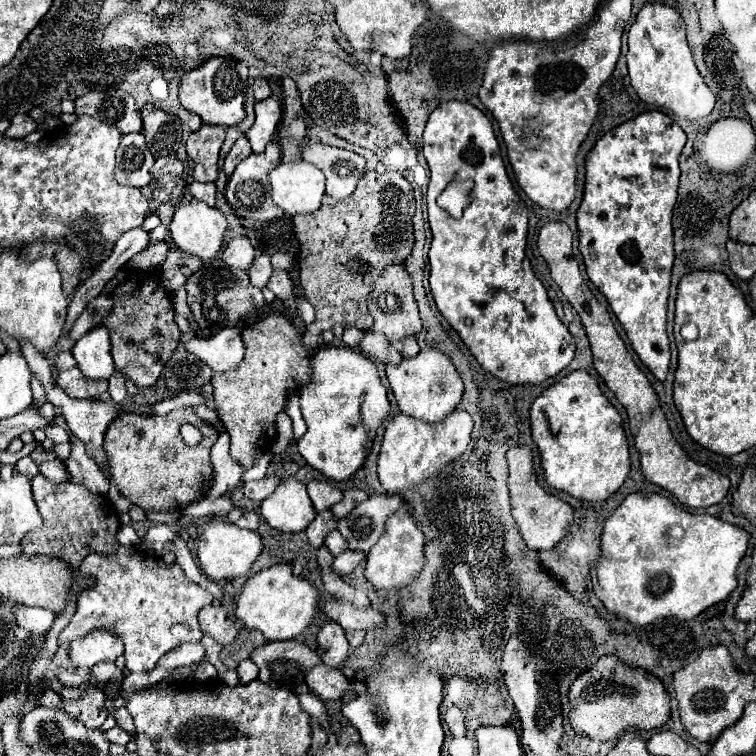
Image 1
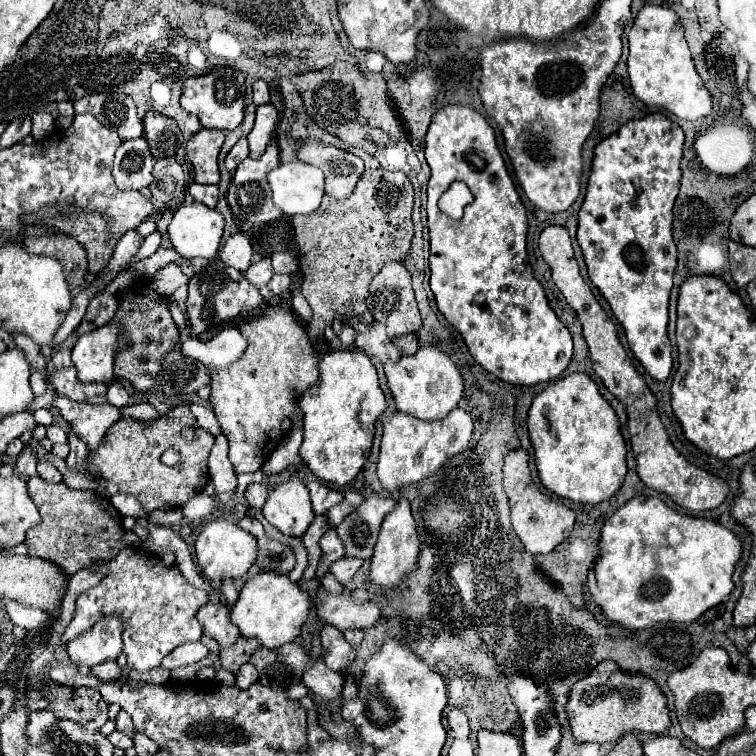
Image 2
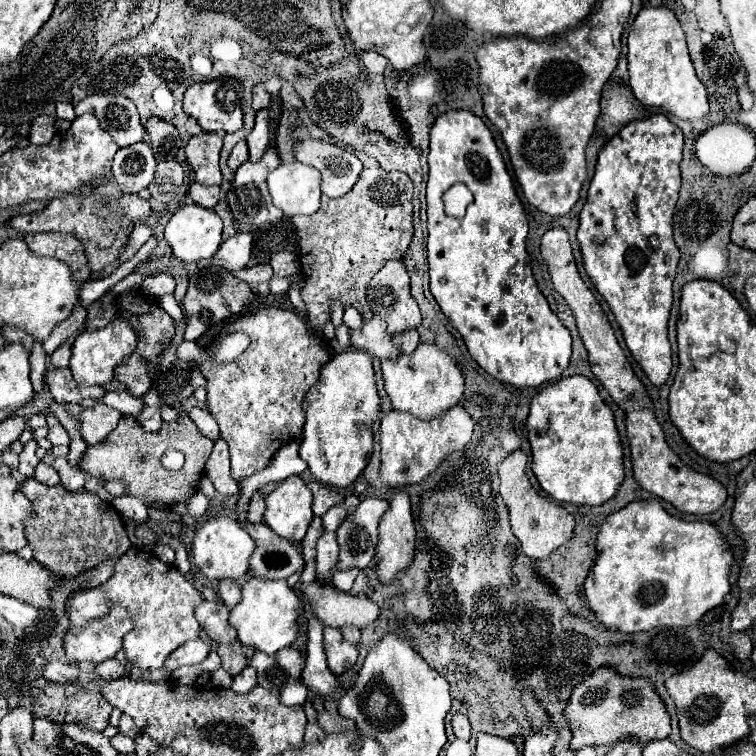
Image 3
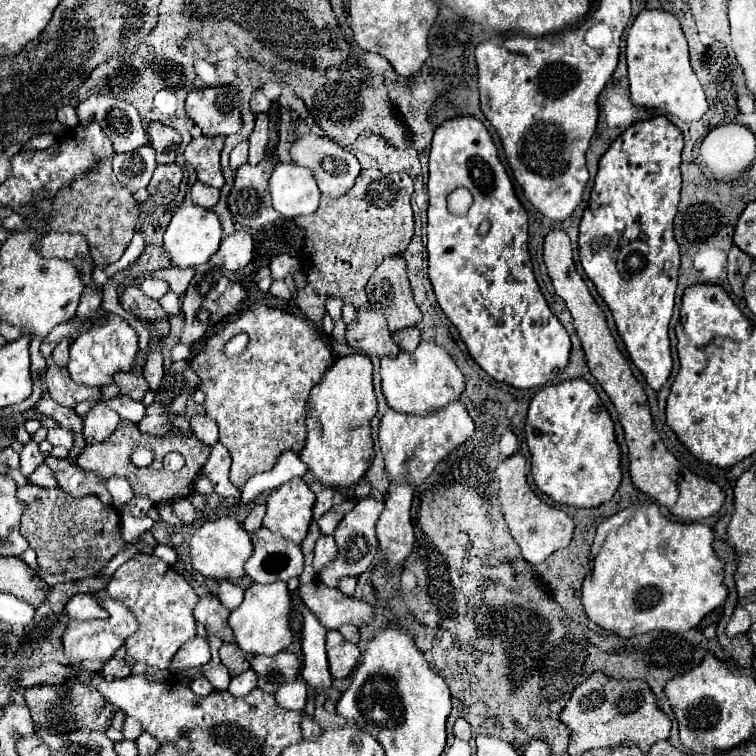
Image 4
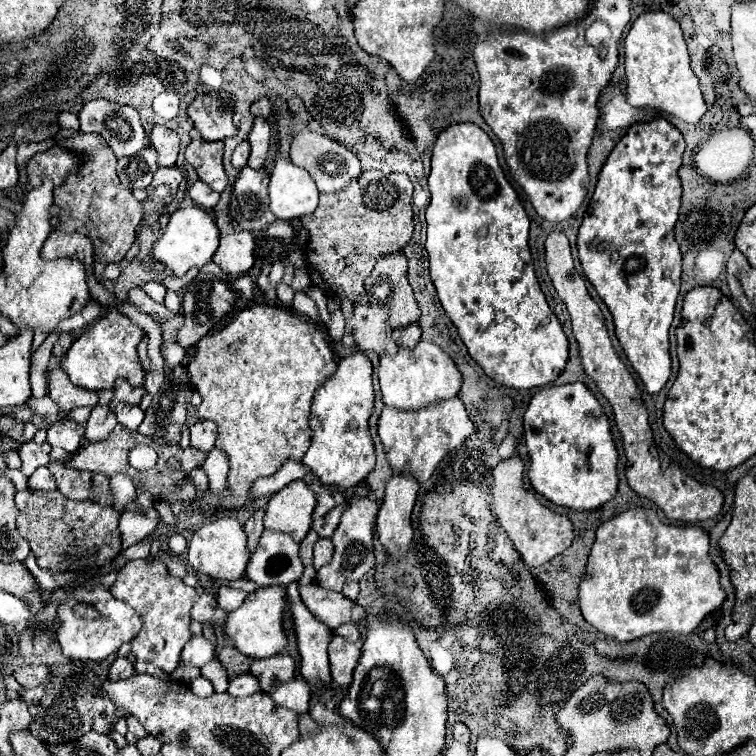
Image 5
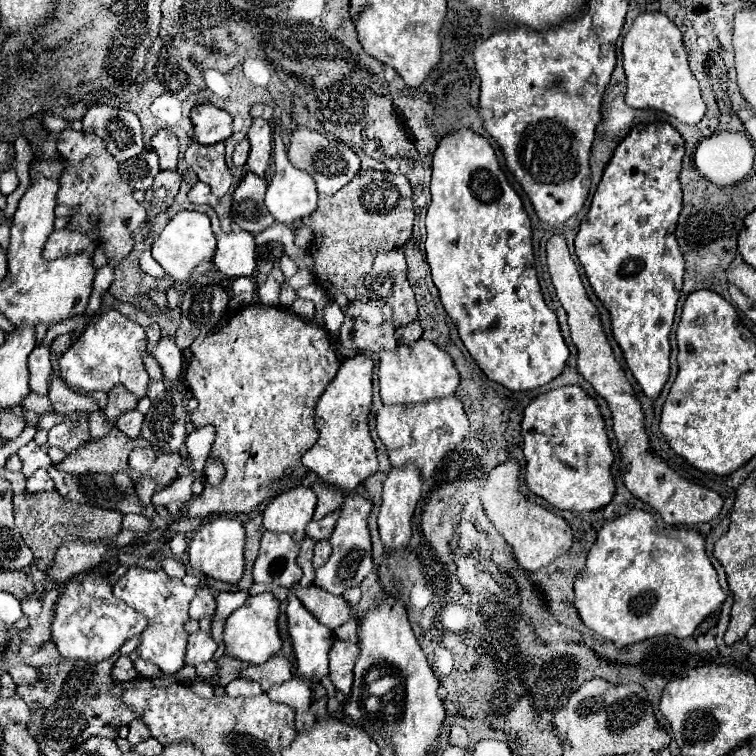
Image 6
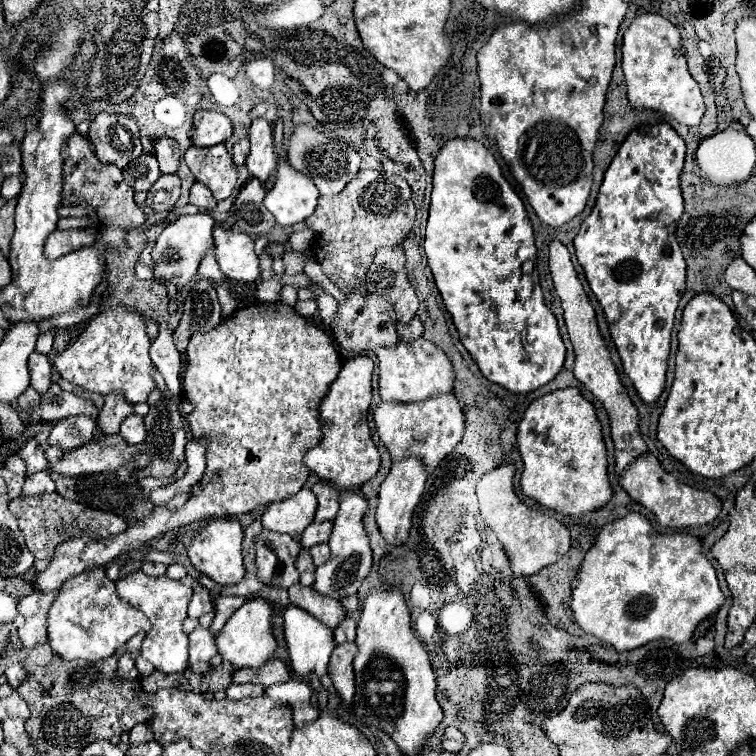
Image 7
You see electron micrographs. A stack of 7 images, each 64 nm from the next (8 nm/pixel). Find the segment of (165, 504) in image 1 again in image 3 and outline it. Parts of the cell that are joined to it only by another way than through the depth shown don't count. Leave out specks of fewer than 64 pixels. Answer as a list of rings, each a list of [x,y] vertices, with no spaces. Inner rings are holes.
[[[180,414],[178,422],[164,422],[158,432],[144,432],[134,418],[126,416],[102,444],[90,446],[86,450],[84,458],[80,460],[80,470],[102,480],[120,480],[126,486],[126,494],[144,498],[148,508],[170,508],[196,494],[198,482],[204,476],[206,460],[212,452],[212,444],[214,440],[202,436],[188,414]],[[168,448],[180,450],[184,454],[184,468],[172,472],[160,464],[160,456]]]

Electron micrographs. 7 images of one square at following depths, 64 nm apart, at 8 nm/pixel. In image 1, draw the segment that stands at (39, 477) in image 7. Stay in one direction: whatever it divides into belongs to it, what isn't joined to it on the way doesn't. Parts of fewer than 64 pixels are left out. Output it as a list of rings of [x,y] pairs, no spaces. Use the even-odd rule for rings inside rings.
[[[58,458],[42,462],[38,468],[40,468],[40,474],[44,474],[44,476],[46,476],[50,482],[54,482],[54,484],[62,484],[62,482],[68,480],[66,464],[64,464],[62,460],[58,460]]]

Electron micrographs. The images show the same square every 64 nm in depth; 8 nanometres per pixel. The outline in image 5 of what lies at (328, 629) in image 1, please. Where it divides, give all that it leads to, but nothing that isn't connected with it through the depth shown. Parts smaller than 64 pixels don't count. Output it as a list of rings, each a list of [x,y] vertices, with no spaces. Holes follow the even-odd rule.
[[[332,636],[328,644],[328,656],[330,656],[330,672],[332,680],[338,684],[350,684],[352,682],[352,672],[358,664],[360,658],[360,646],[354,642],[346,642],[340,636]]]

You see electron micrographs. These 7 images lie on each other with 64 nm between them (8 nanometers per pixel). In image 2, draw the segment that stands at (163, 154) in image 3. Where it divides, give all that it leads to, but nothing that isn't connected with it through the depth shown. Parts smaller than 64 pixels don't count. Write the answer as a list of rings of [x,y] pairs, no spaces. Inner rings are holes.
[[[154,110],[144,116],[144,138],[148,140],[154,158],[170,158],[182,144],[182,132],[178,124]]]

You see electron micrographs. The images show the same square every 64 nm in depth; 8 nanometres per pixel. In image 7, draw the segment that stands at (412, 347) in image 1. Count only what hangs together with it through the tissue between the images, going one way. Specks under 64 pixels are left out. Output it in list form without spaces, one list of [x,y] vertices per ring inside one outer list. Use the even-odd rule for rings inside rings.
[[[412,318],[408,324],[398,325],[397,333],[400,336],[402,342],[412,342],[412,340],[418,340],[424,332],[424,326],[418,318]]]

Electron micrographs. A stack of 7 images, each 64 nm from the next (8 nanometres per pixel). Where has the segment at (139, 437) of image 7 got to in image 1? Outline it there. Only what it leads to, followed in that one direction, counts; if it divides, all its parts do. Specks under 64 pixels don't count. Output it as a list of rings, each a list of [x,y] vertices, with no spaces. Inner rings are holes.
[[[114,372],[112,378],[108,378],[108,382],[110,382],[110,388],[108,388],[110,398],[116,404],[120,404],[126,398],[126,376],[122,372]]]

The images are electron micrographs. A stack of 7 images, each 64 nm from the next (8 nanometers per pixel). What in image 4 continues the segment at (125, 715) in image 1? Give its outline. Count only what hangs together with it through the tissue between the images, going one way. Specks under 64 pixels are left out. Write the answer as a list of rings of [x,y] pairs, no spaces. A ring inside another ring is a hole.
[[[124,718],[124,728],[122,728],[122,734],[126,740],[136,740],[136,736],[140,736],[140,732],[144,732],[138,724],[138,720],[132,720],[132,718]]]

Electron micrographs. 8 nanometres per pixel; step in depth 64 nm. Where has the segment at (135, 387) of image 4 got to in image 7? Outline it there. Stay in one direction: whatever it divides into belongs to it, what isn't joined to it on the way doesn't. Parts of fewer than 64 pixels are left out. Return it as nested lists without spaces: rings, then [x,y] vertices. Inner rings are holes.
[[[118,392],[106,396],[106,404],[102,406],[98,414],[98,428],[102,430],[104,436],[116,434],[120,428],[120,422],[134,412],[134,406]]]

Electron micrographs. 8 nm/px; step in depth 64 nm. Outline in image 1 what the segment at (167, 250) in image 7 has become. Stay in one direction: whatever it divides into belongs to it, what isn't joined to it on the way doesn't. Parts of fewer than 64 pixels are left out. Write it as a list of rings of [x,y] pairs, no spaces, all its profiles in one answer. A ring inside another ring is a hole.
[[[192,200],[186,206],[178,206],[170,224],[170,236],[174,244],[202,260],[212,260],[226,234],[226,218],[220,210]]]

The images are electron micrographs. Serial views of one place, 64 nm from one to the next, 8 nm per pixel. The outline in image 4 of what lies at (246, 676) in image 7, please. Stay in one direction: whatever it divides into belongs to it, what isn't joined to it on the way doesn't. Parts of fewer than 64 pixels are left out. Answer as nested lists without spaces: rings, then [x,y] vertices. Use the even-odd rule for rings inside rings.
[[[282,650],[276,656],[254,656],[252,660],[252,670],[258,674],[258,688],[270,694],[274,694],[280,686],[294,682],[300,668],[300,660],[288,650]]]

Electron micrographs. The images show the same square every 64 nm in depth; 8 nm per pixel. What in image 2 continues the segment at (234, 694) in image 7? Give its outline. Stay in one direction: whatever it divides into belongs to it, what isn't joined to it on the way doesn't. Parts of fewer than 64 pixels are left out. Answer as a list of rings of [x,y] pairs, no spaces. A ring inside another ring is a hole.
[[[242,664],[240,670],[236,672],[236,688],[244,690],[254,682],[258,682],[258,670],[252,664]]]

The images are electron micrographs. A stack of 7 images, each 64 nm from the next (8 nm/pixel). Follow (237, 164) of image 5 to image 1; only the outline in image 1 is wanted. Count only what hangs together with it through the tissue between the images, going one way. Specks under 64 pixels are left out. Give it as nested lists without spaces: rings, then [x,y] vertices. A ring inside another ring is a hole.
[[[246,136],[238,138],[238,140],[236,140],[236,144],[232,146],[232,150],[228,152],[226,160],[224,160],[224,168],[222,168],[222,170],[226,172],[226,176],[232,176],[232,172],[236,170],[236,164],[238,164],[240,160],[248,158],[250,154],[252,154],[252,148],[250,148],[250,144],[248,144]]]

